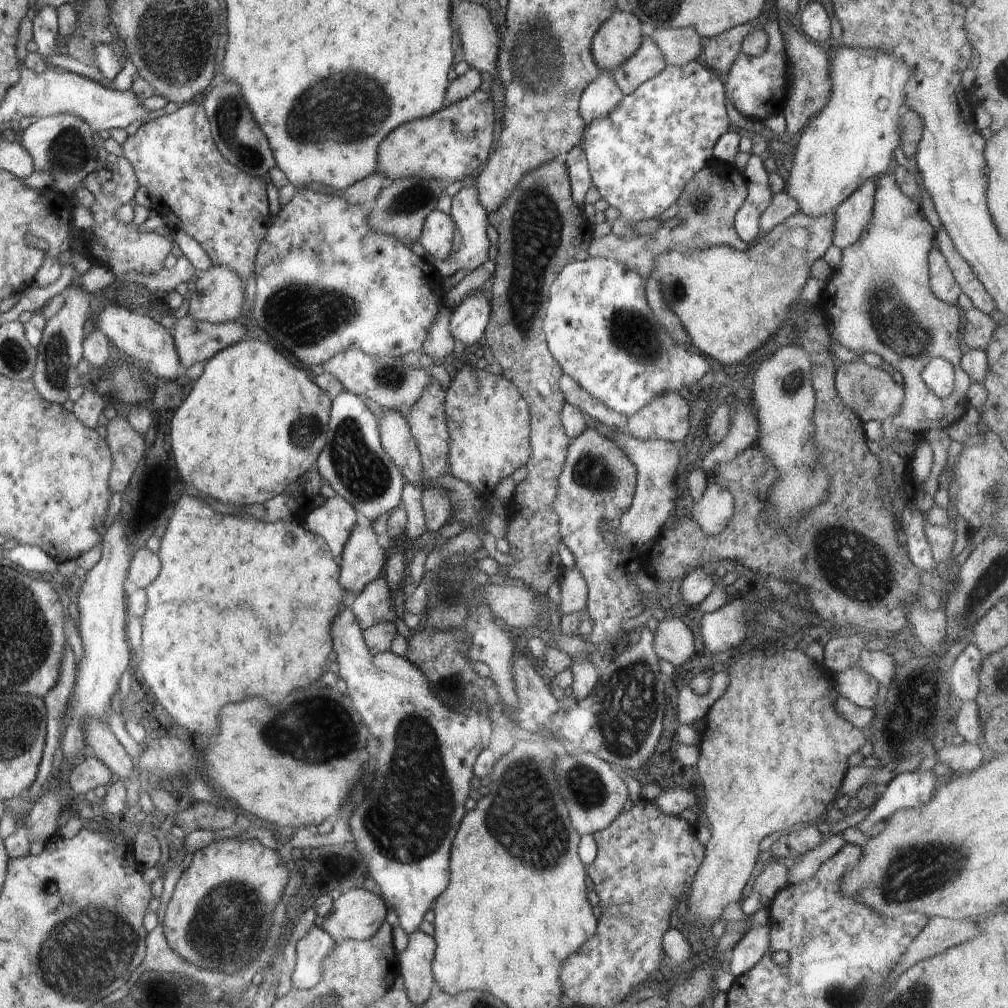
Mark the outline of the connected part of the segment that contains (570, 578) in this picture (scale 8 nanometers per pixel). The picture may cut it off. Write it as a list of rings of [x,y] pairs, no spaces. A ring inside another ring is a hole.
[[[563,568],[562,574],[559,575],[560,606],[558,612],[560,616],[569,613],[585,612],[587,607],[587,590],[585,581],[580,574],[579,569]]]

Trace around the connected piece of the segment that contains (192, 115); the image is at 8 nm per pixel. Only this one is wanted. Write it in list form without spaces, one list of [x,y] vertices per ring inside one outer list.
[[[199,100],[179,106],[176,112],[162,114],[139,127],[134,136],[128,136],[122,148],[139,184],[146,188],[151,208],[166,221],[174,235],[196,240],[212,264],[229,265],[246,286],[248,278],[255,276],[255,257],[273,220],[269,214],[265,180],[243,174],[221,155]]]

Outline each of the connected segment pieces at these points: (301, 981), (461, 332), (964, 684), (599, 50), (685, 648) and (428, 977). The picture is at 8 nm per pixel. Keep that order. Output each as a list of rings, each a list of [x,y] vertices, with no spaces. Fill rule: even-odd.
[[[315,926],[298,940],[292,982],[294,989],[310,989],[323,978],[323,961],[336,942]]]
[[[479,290],[471,293],[462,303],[451,312],[449,330],[453,340],[459,340],[462,345],[472,345],[484,341],[484,332],[491,316],[491,304]]]
[[[970,643],[956,658],[949,670],[947,680],[951,693],[964,701],[975,701],[979,694],[978,674],[981,668],[983,656],[979,649]]]
[[[616,8],[593,37],[591,52],[600,70],[607,69],[614,72],[620,67],[620,64],[623,64],[637,52],[643,40],[641,21],[629,10],[622,12]]]
[[[662,618],[659,621],[656,632],[652,633],[652,647],[658,659],[678,666],[690,659],[694,653],[699,653],[699,647],[693,644],[693,635],[684,622],[676,618],[672,620]]]
[[[416,929],[408,934],[408,946],[398,954],[399,968],[408,999],[423,1004],[431,994],[435,978],[431,965],[435,954],[434,938]]]

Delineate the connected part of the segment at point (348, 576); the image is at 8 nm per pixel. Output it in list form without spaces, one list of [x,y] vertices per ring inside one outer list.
[[[362,521],[353,529],[350,539],[346,542],[344,551],[342,552],[342,564],[339,568],[339,576],[337,582],[346,593],[358,595],[369,583],[378,579],[380,574],[384,572],[386,565],[385,550],[378,544],[377,535],[373,528]]]

